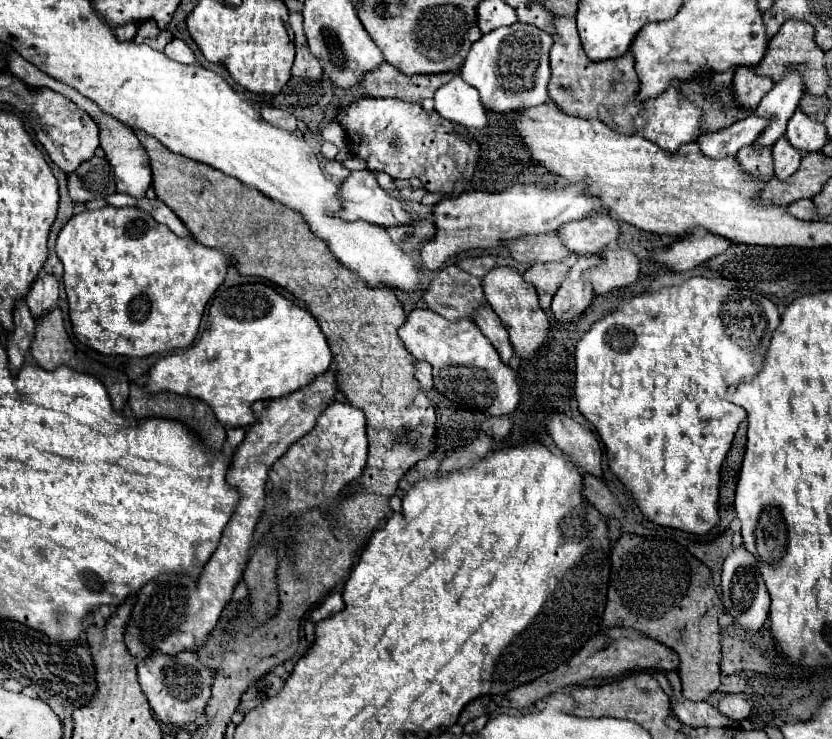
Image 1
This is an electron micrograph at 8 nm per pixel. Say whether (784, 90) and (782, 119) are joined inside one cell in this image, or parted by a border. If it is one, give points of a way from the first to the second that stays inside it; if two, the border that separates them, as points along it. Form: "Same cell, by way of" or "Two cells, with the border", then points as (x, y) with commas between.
Same cell, by way of (777, 100)

